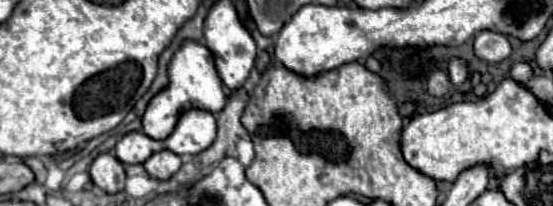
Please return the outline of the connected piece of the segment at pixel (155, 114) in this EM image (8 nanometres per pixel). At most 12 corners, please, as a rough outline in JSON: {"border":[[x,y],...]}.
{"border":[[195,40],[173,54],[167,90],[143,114],[155,140],[185,110],[223,110],[213,54]]}

